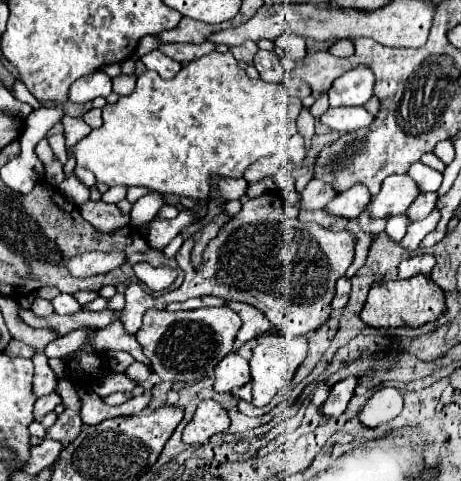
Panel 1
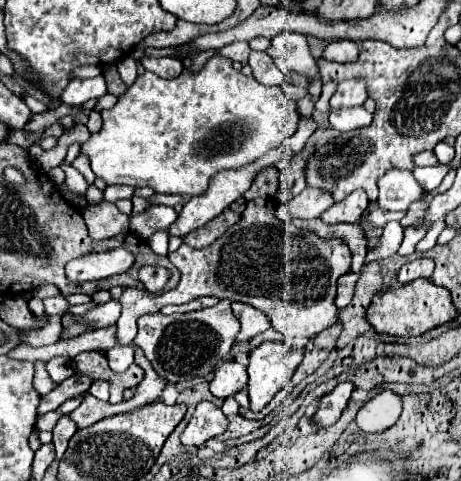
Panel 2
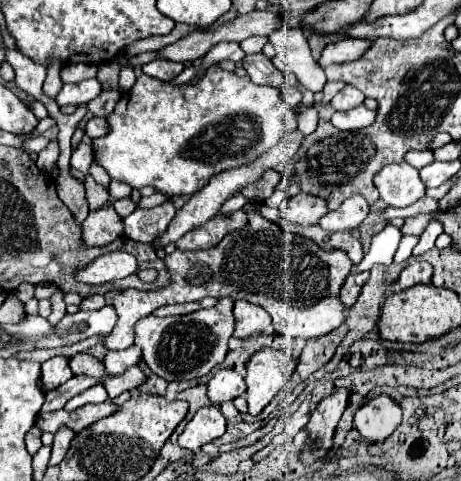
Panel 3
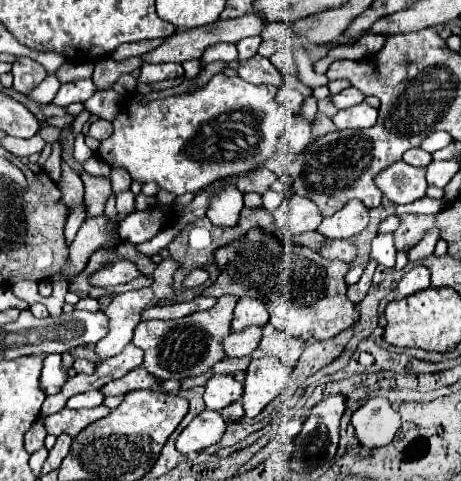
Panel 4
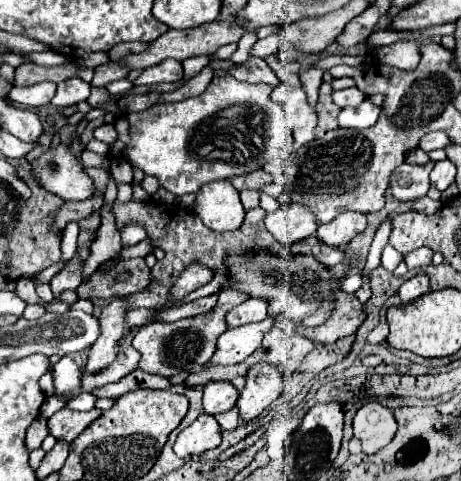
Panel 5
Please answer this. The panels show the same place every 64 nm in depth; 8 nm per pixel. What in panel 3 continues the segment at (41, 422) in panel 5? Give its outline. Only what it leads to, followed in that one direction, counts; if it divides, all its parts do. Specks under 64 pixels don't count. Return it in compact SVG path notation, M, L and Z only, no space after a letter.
M34 426L34 428L28 432L28 436L26 436L26 448L28 448L28 452L30 452L32 456L42 448L40 436L42 436L42 430L40 430L38 426Z

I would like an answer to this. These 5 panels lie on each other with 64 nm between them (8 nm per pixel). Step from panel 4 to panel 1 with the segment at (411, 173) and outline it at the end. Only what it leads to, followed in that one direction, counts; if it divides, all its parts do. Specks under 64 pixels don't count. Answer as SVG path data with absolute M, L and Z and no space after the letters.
M408 174L388 176L382 182L382 188L376 198L368 204L368 212L374 218L384 218L386 214L404 214L418 194L420 190Z

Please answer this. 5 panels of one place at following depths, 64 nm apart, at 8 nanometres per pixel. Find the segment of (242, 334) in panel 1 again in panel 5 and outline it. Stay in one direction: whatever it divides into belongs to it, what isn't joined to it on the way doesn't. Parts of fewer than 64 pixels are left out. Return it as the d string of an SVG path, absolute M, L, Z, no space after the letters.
M248 298L240 306L232 308L226 316L226 326L228 328L238 328L242 324L250 322L262 322L268 316L268 302L260 298Z

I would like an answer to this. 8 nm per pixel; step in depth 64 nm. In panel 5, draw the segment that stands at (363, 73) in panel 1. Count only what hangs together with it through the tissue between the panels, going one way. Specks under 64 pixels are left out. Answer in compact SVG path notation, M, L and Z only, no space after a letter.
M344 88L344 90L332 92L332 98L334 98L334 104L338 104L340 108L346 108L346 106L362 104L366 100L366 94L360 92L358 88Z

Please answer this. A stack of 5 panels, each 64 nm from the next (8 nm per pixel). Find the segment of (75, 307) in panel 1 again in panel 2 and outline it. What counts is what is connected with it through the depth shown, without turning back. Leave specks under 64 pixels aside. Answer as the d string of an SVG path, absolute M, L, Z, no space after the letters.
M54 296L54 298L46 298L44 300L44 314L52 316L52 314L66 314L70 308L70 304L66 302L64 296Z

